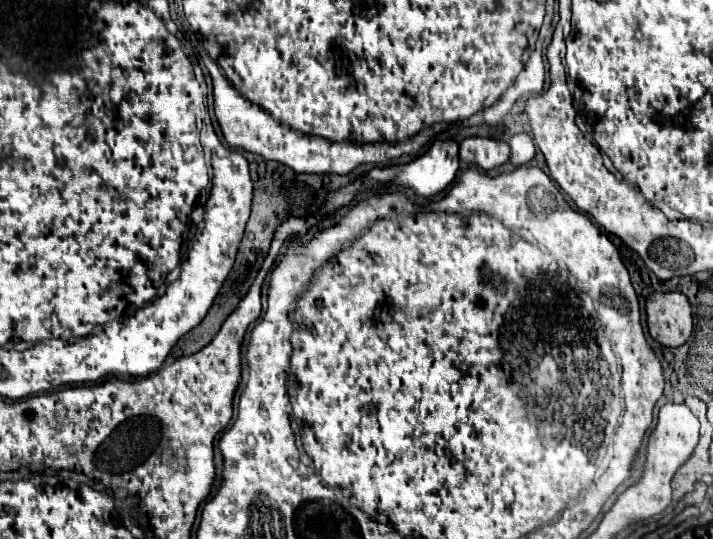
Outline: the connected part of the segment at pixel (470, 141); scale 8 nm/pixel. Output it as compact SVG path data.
M464 138L460 142L460 162L468 166L478 166L482 170L492 170L502 166L510 158L510 146L504 140L494 138Z

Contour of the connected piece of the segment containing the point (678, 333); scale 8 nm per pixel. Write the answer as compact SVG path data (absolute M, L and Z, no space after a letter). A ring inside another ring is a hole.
M652 292L646 298L650 336L662 346L682 346L692 334L692 306L682 292Z

